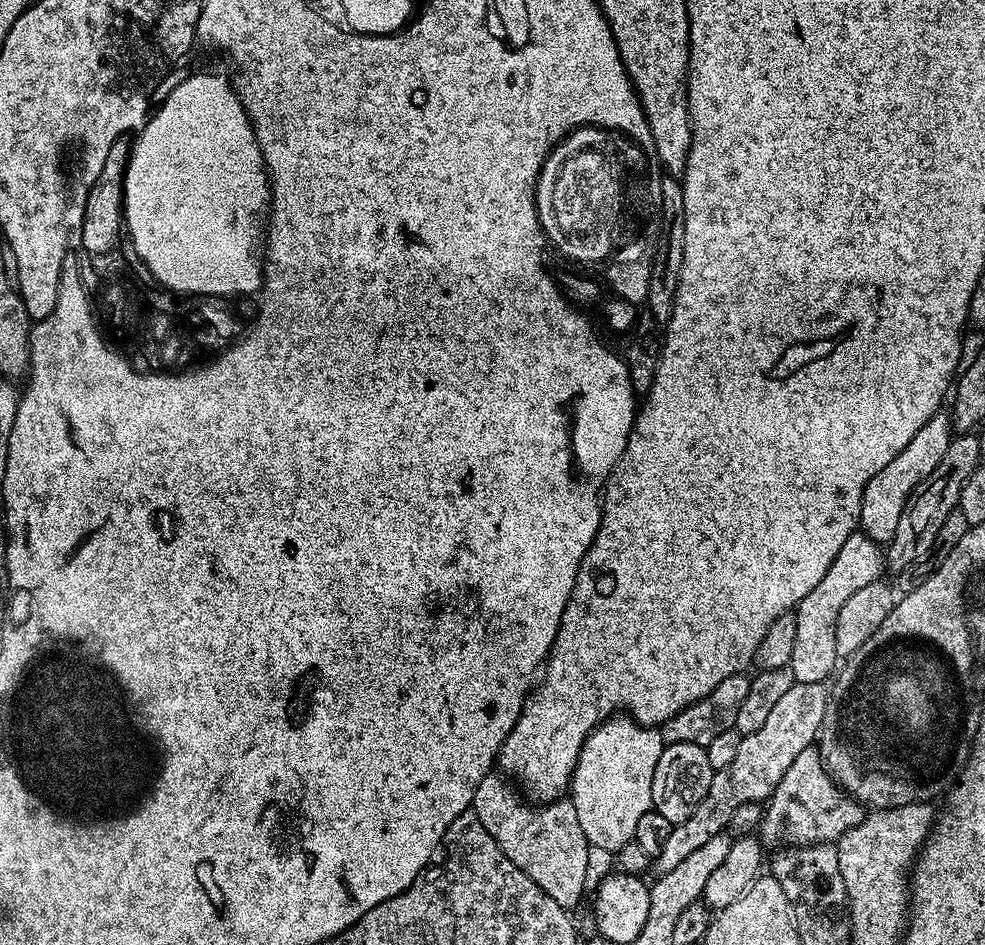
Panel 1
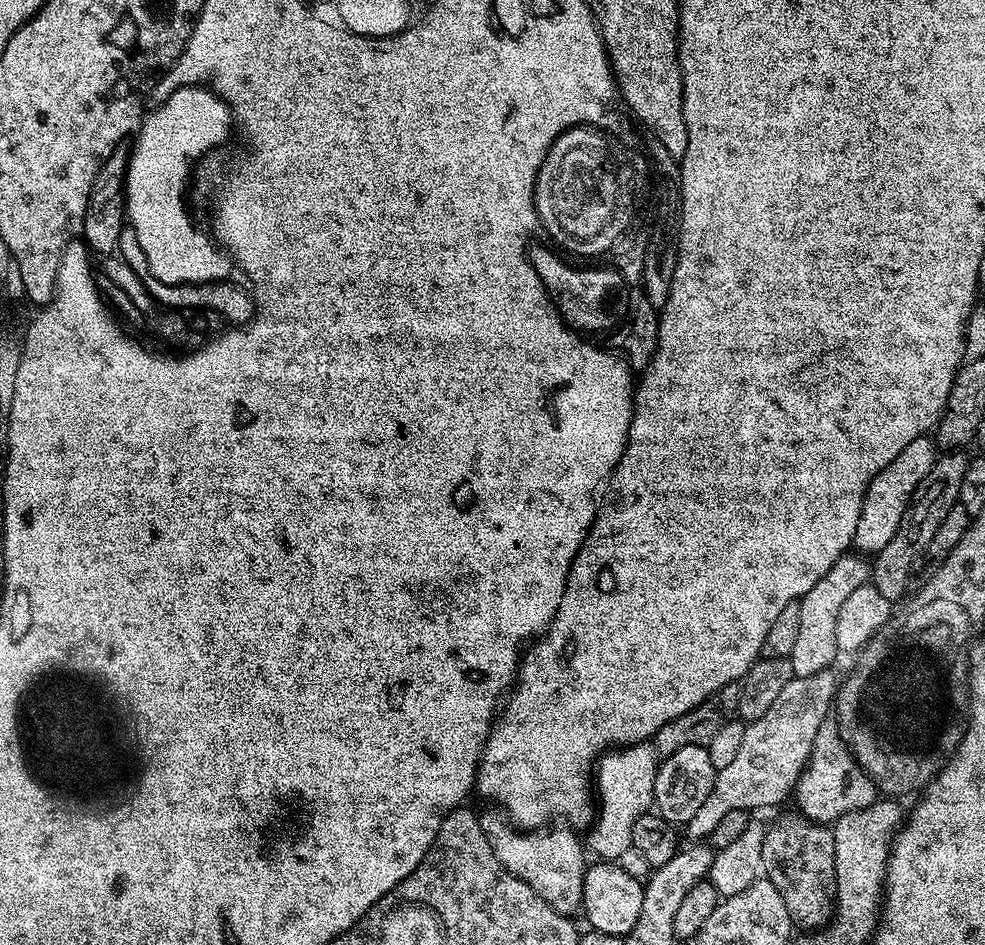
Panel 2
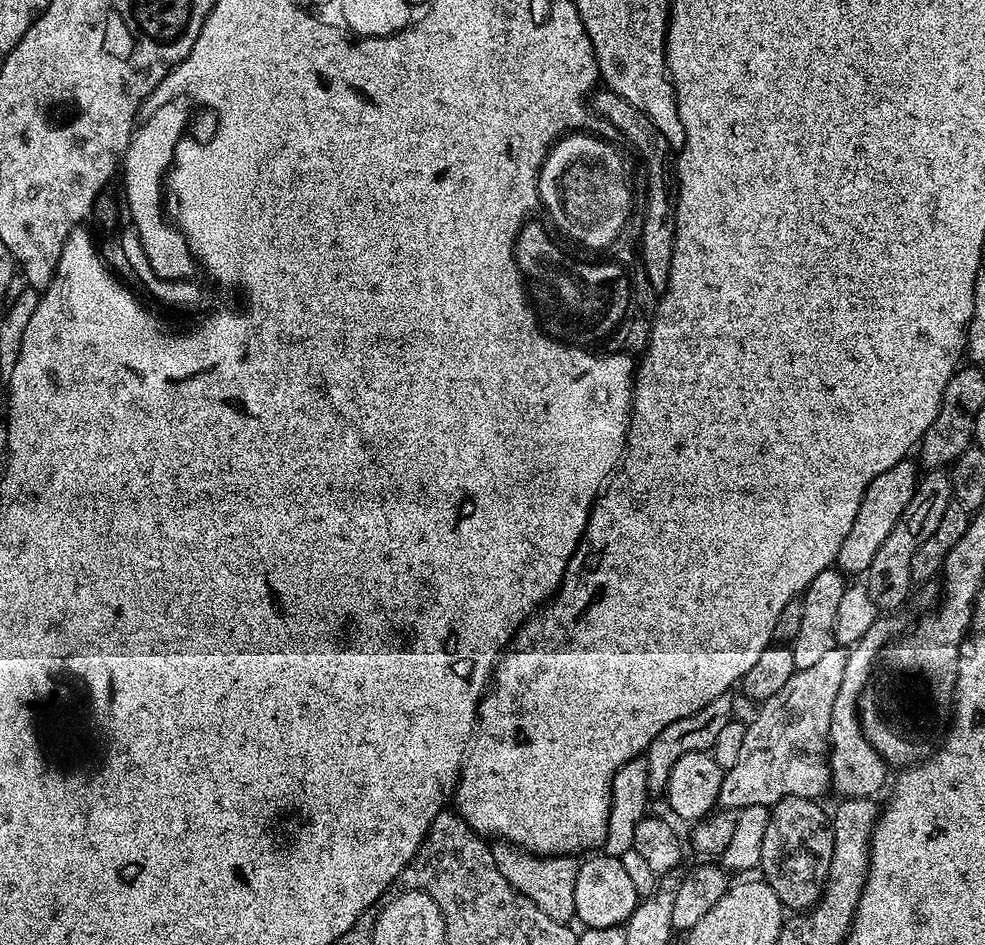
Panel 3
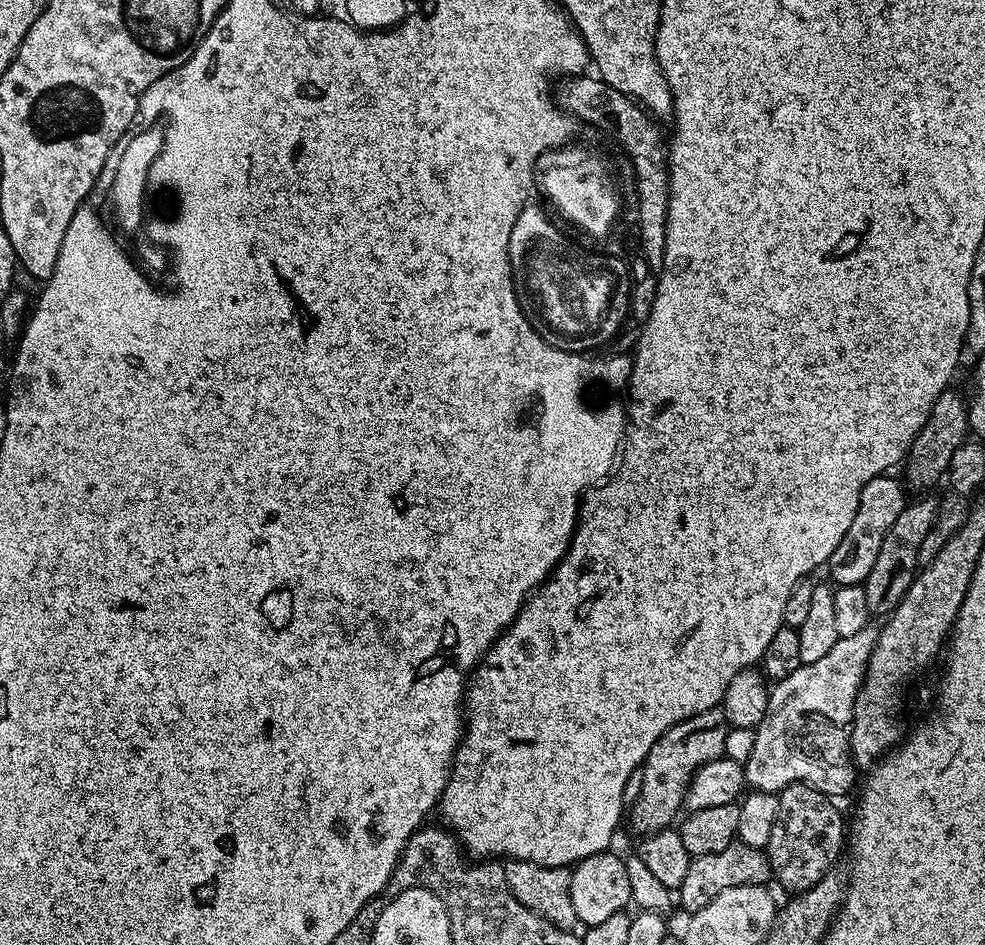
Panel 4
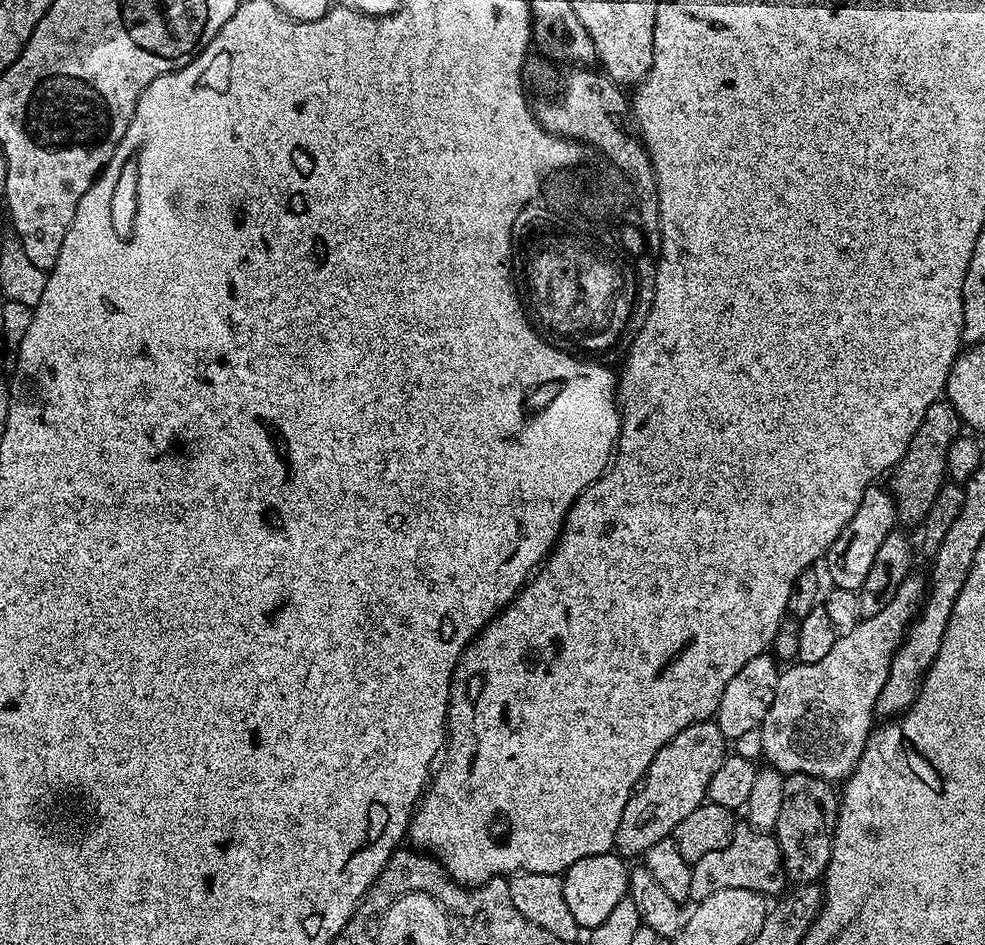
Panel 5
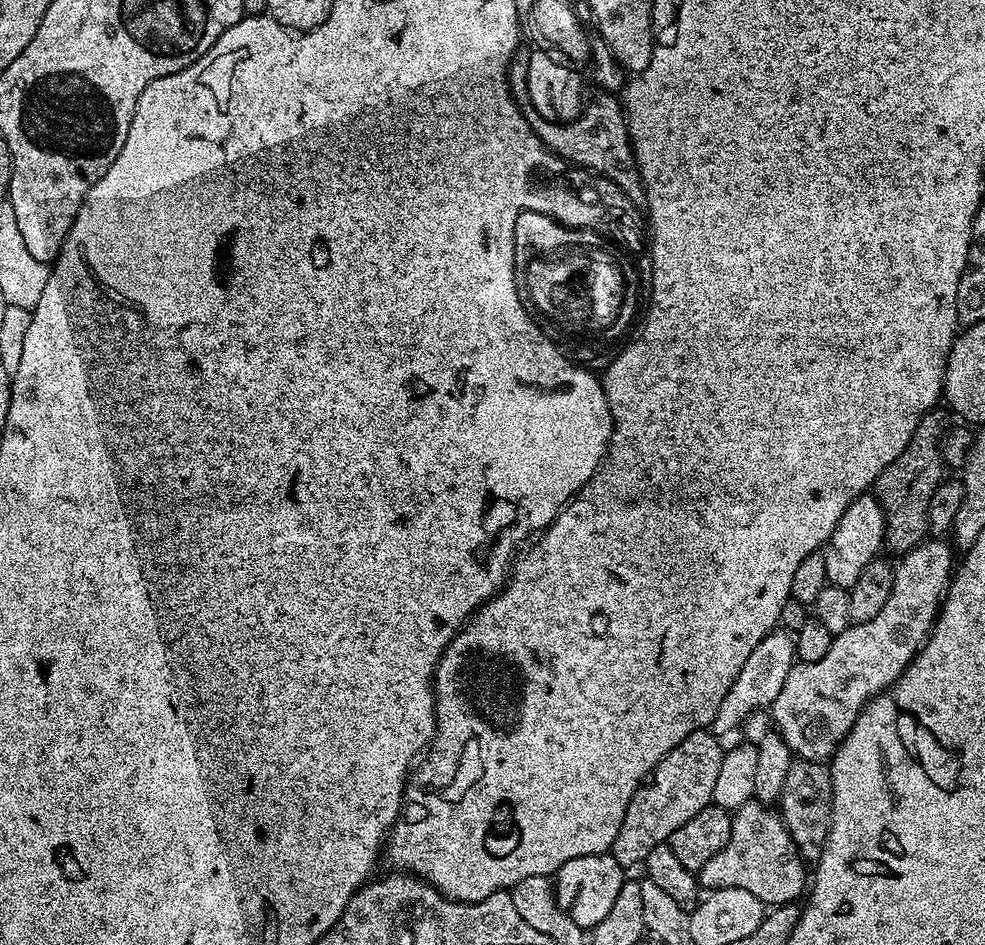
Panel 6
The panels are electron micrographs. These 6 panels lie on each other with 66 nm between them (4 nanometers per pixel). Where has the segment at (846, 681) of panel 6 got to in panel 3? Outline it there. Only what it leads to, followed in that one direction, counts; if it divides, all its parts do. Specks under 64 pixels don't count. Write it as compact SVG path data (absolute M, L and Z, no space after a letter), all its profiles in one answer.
M837 646L831 648L815 666L806 666L799 669L790 678L790 682L786 682L786 686L782 686L782 690L778 690L778 694L774 694L774 698L763 701L759 705L760 713L753 718L752 722L747 725L745 730L745 738L742 743L742 750L739 751L738 762L733 768L727 769L722 782L722 790L720 791L719 807L724 810L739 810L746 806L762 806L768 808L778 803L782 798L787 796L807 796L809 798L820 798L824 791L830 788L830 741L828 739L828 731L830 730L830 718L834 710L834 698L838 694L838 690L842 686L842 674L846 670L846 662L848 661L848 652L843 647Z

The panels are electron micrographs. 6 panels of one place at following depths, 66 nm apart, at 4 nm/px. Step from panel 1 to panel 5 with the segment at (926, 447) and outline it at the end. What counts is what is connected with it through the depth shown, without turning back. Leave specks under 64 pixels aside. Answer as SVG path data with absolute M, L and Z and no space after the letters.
M887 487L868 488L866 494L862 494L858 510L854 510L854 518L846 522L846 526L838 534L838 538L834 538L826 553L828 576L832 579L831 587L859 593L862 582L866 582L866 574L870 574L870 566L874 562L874 557L878 555L882 542L886 542L886 538L897 524L896 503L892 500L892 494Z

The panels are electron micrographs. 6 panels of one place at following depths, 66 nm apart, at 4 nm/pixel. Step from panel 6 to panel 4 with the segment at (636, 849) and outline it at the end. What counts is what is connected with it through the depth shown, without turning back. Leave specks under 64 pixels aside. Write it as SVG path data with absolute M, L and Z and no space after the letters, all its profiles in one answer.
M717 706L670 726L670 730L666 730L666 734L662 734L662 738L650 746L650 754L646 754L638 772L641 792L631 801L626 812L626 824L628 822L637 832L637 837L643 838L667 828L681 815L684 795L688 792L692 775L698 768L706 766L706 762L714 762L725 755L724 746L729 729L723 707Z

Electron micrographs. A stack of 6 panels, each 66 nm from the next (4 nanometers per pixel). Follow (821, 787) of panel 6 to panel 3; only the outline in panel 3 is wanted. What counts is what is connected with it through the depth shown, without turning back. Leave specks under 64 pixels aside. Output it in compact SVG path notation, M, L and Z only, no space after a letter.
M787 796L771 805L766 835L762 838L759 871L764 883L778 894L785 909L800 914L813 908L828 881L830 858L834 858L834 834L829 813L807 796Z

